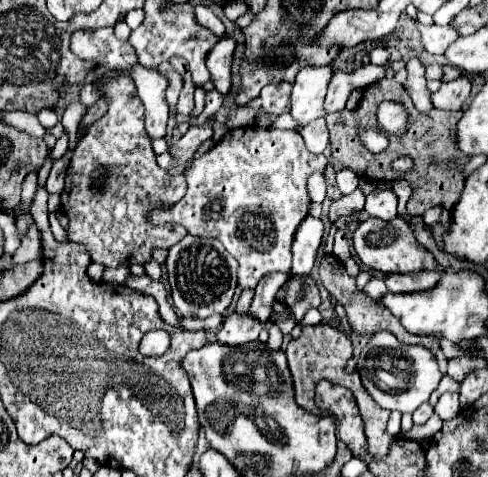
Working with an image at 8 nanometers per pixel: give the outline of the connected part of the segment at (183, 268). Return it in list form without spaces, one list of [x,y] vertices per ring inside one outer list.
[[[185,237],[169,249],[165,265],[171,283],[173,305],[181,317],[207,319],[215,313],[223,315],[229,309],[237,287],[237,261],[217,239]]]

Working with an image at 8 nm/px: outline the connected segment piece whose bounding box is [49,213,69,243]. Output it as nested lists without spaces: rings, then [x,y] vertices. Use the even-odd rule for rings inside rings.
[[[49,213],[49,223],[51,223],[53,237],[55,237],[57,241],[61,241],[61,243],[69,243],[69,239],[67,239],[67,233],[65,233],[65,229],[59,225],[59,221],[57,221],[55,213]]]

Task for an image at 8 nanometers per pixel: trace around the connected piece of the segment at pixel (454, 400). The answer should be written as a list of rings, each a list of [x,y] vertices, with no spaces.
[[[443,393],[441,399],[435,405],[435,413],[443,421],[447,421],[451,417],[457,417],[457,413],[459,413],[459,395],[457,393]]]

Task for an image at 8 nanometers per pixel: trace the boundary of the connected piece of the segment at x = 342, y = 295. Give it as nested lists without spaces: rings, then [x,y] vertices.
[[[325,255],[325,257],[321,259],[321,271],[319,271],[319,275],[321,275],[321,281],[323,281],[325,289],[329,291],[329,295],[331,295],[333,299],[337,299],[337,303],[343,305],[343,309],[347,311],[347,321],[349,321],[351,331],[353,331],[355,335],[373,335],[373,333],[385,329],[385,331],[393,333],[401,343],[407,343],[407,345],[423,345],[425,349],[429,349],[429,351],[435,355],[435,359],[437,359],[441,371],[443,371],[443,373],[447,371],[447,359],[443,357],[443,353],[441,353],[441,349],[439,349],[439,341],[437,341],[435,337],[427,337],[427,335],[411,335],[411,333],[407,333],[407,331],[399,325],[399,321],[391,315],[391,311],[389,311],[385,305],[373,301],[371,297],[367,297],[363,291],[357,289],[355,279],[347,275],[343,263],[341,263],[337,257]]]

